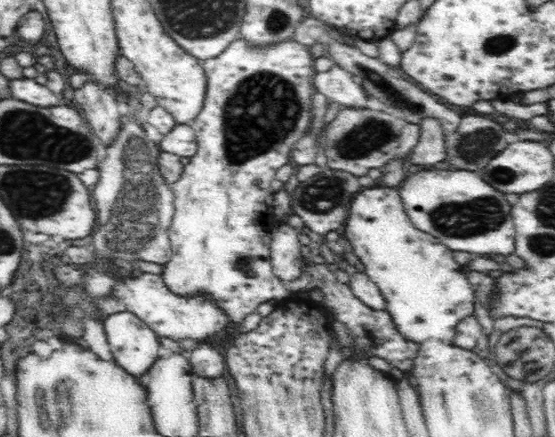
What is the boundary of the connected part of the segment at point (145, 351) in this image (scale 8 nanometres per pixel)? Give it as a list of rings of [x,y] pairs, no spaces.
[[[133,313],[108,316],[104,328],[113,360],[131,376],[142,376],[156,362],[159,336]]]

